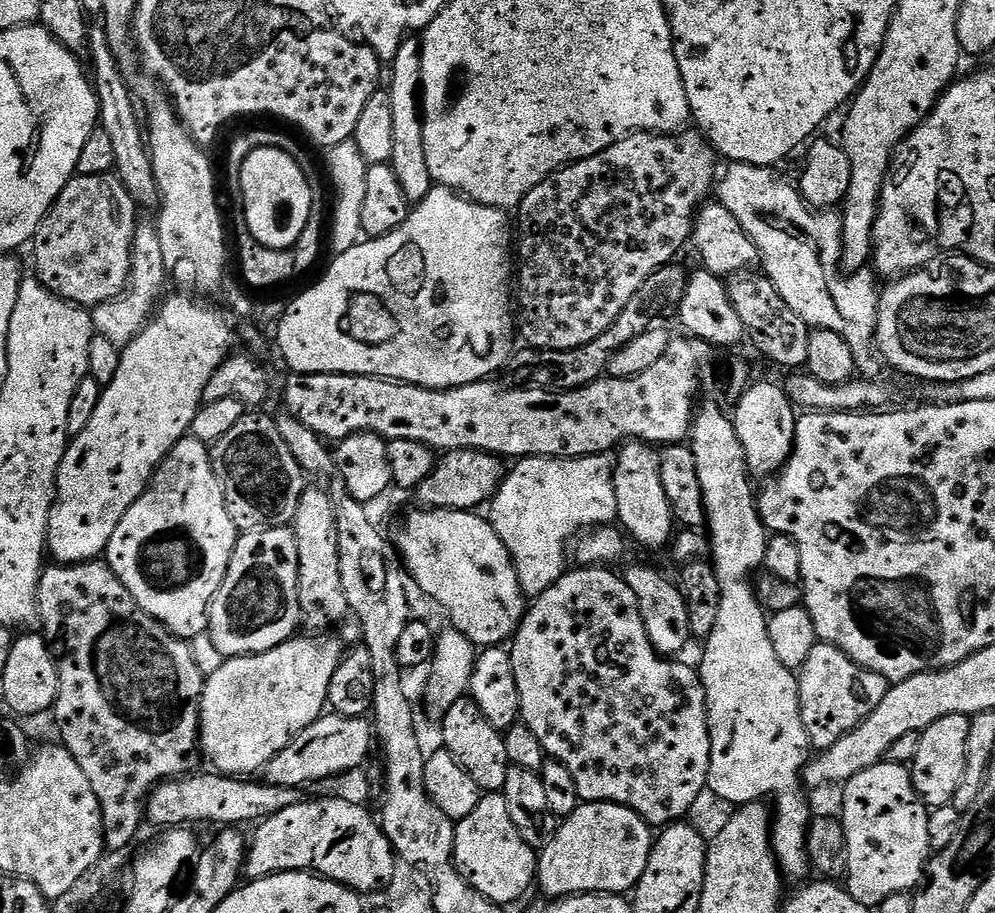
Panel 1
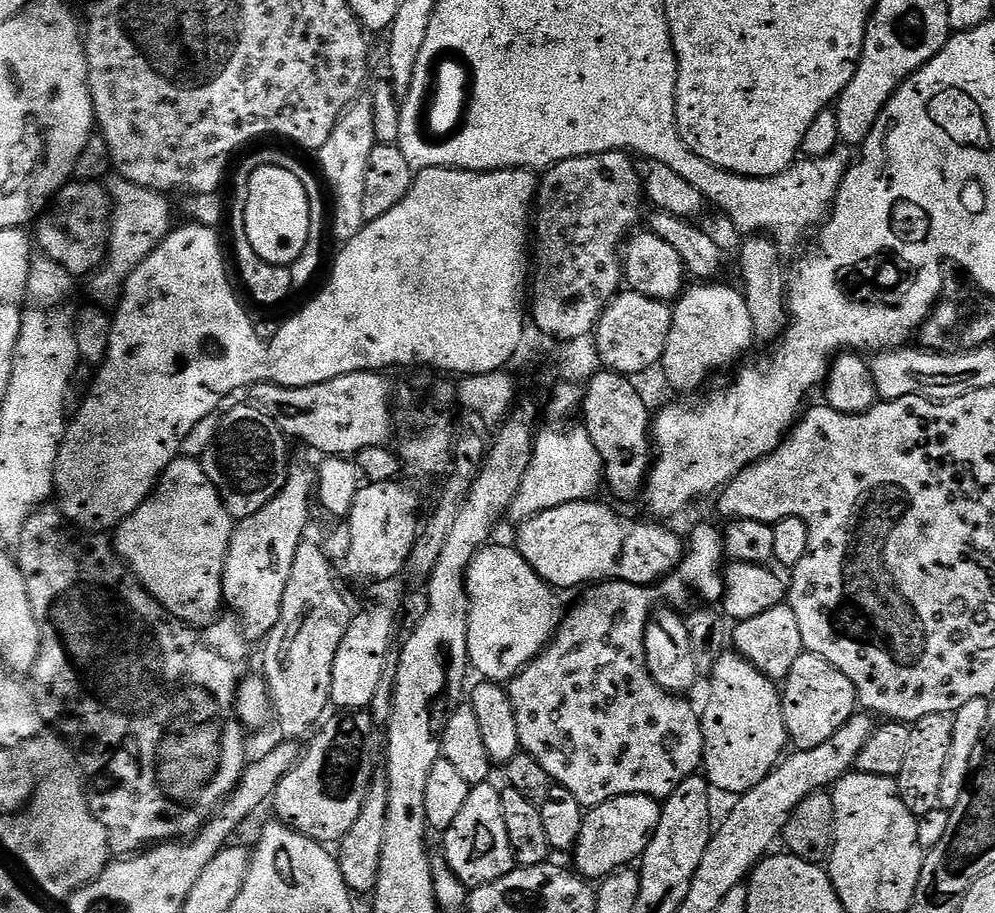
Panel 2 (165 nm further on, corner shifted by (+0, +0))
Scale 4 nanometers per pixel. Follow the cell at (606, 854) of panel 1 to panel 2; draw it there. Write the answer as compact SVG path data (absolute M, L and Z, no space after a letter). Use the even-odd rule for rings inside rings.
M630 794L615 796L596 808L587 809L574 849L575 871L589 881L596 882L639 861L660 821L660 806L661 801L655 796Z

